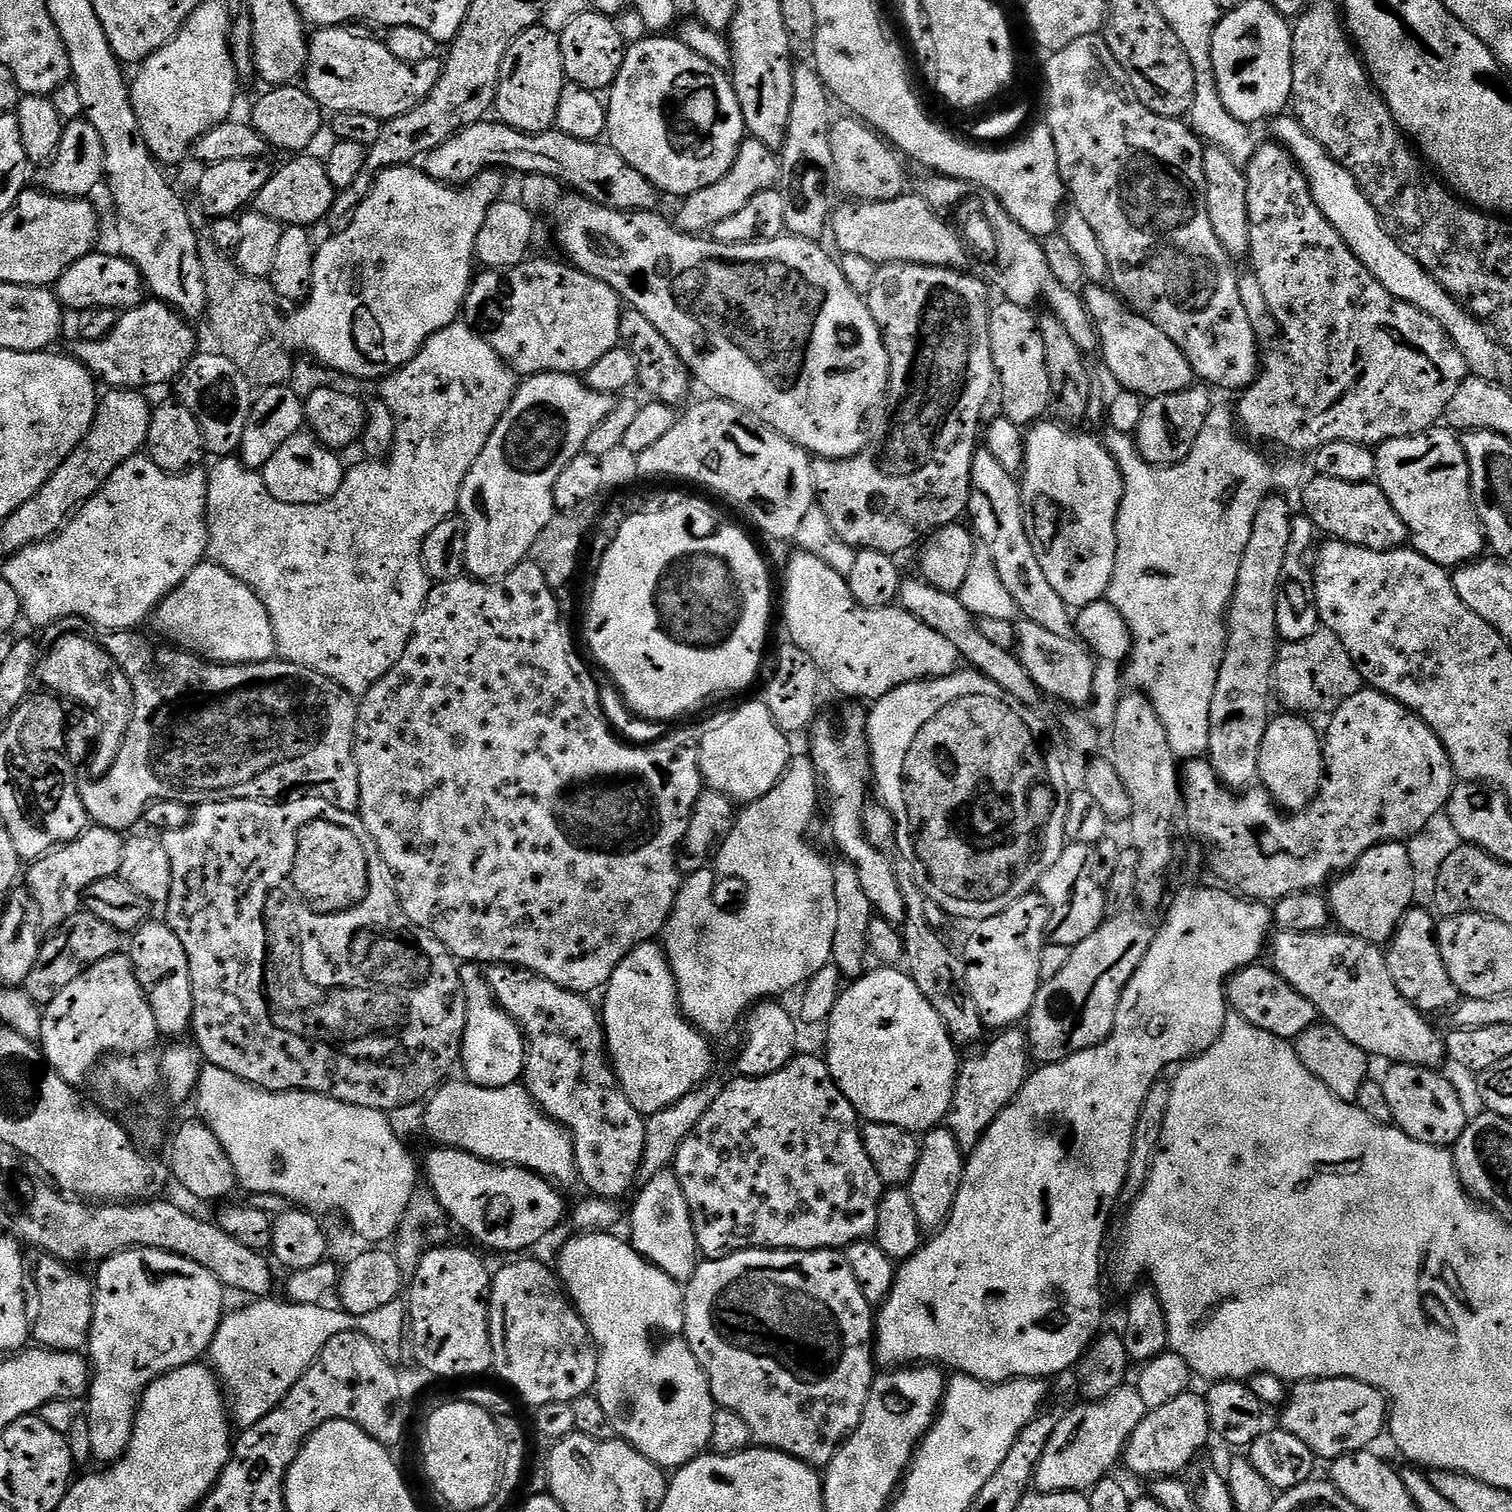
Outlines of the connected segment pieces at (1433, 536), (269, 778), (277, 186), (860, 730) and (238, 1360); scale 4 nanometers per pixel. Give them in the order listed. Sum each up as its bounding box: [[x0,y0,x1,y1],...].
[[1375,426,1486,570],[80,631,359,833],[251,154,338,229],[810,703,906,925],[210,1298,410,1429]]

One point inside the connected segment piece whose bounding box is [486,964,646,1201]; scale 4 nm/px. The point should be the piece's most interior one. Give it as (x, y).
(568, 1072)

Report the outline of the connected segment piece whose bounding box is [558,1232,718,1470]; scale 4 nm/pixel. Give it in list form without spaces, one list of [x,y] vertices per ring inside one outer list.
[[[586,1232],[573,1235],[573,1237],[573,1240],[565,1242],[564,1249],[560,1252],[558,1275],[565,1293],[576,1305],[577,1314],[586,1322],[588,1332],[592,1335],[592,1343],[596,1346],[598,1374],[596,1375],[594,1395],[598,1398],[598,1402],[602,1402],[602,1410],[606,1410],[606,1418],[610,1418],[619,1439],[625,1440],[629,1446],[636,1448],[646,1458],[650,1458],[650,1462],[654,1462],[659,1468],[679,1470],[708,1448],[710,1430],[714,1430],[714,1414],[718,1407],[716,1400],[710,1394],[710,1382],[706,1378],[698,1358],[694,1358],[694,1350],[690,1350],[687,1340],[684,1339],[684,1294],[681,1285],[677,1281],[671,1280],[661,1268],[654,1267],[649,1260],[640,1256],[627,1239],[619,1240],[616,1234]]]

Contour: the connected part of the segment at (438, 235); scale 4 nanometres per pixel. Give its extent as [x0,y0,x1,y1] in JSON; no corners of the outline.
[290,166,505,382]

